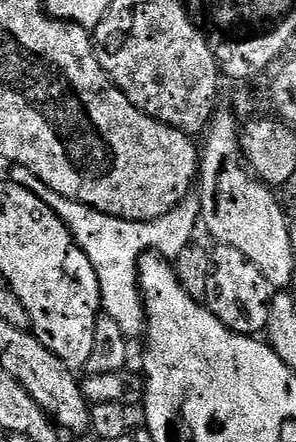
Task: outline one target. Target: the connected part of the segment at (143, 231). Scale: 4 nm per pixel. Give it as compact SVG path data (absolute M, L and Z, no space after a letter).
M42 188L42 200L66 226L74 238L86 263L98 279L98 293L102 295L101 311L116 322L126 338L141 337L144 332L145 309L138 287L138 262L143 256L153 254L163 258L176 258L191 247L194 227L200 224L200 204L197 199L181 200L168 214L155 220L120 220L106 216L76 200L65 200L50 188Z

